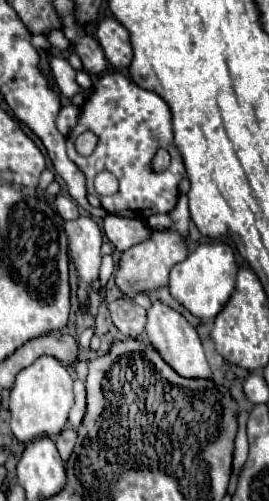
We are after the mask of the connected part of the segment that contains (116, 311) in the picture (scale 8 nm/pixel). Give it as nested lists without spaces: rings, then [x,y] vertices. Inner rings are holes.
[[[120,297],[118,301],[108,305],[110,317],[114,321],[114,325],[128,337],[132,339],[140,339],[146,327],[146,309],[136,305],[132,299],[128,297]]]

